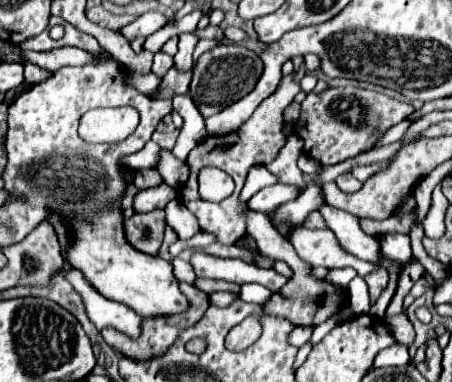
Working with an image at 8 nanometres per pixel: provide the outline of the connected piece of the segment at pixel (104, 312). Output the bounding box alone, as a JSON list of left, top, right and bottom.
[65,270,141,338]

